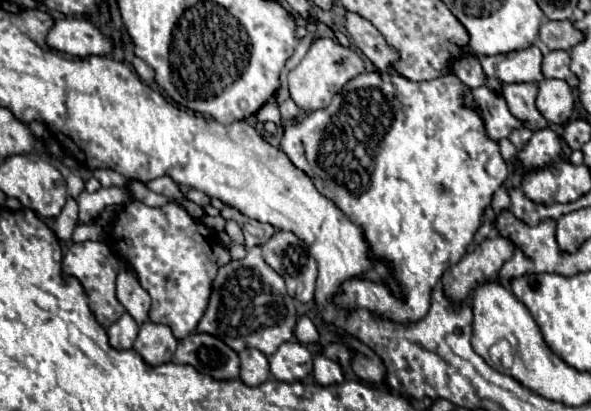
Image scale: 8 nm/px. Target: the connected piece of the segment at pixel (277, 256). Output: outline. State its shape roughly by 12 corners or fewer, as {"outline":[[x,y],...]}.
{"outline":[[279,230],[265,262],[299,302],[313,302],[317,262],[303,240]]}

